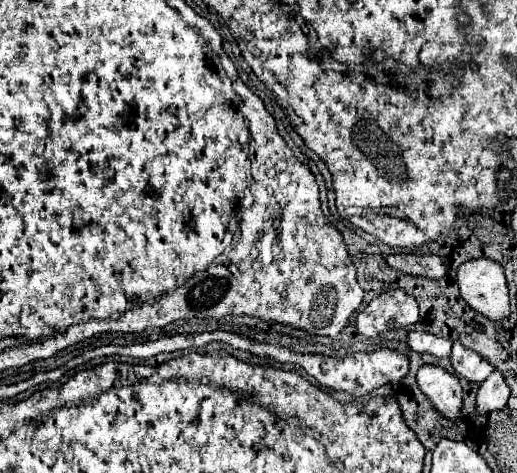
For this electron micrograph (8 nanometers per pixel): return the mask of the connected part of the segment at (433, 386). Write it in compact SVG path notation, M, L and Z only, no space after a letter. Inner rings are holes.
M423 365L417 371L417 385L443 417L459 421L463 409L463 389L455 375L437 365Z

